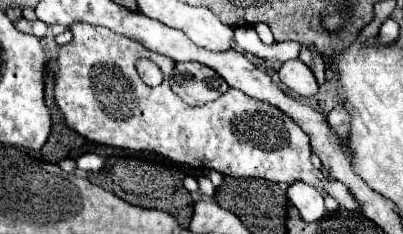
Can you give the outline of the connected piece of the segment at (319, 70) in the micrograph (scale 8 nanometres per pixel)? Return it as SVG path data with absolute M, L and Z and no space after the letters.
M302 50L302 52L300 52L300 60L314 72L314 76L316 76L316 80L318 80L320 84L326 82L326 78L324 78L324 60L322 60L320 56L316 56L316 54L310 52L310 50Z

